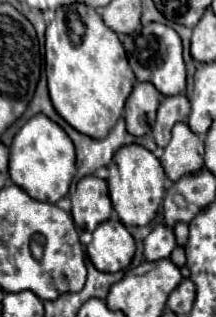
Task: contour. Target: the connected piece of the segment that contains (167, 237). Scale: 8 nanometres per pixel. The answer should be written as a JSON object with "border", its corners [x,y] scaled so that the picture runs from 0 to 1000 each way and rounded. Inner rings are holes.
{"border":[[[722,710],[713,729],[667,754],[667,817],[676,823],[741,823],[778,817],[815,779],[806,729],[769,710]]]}

